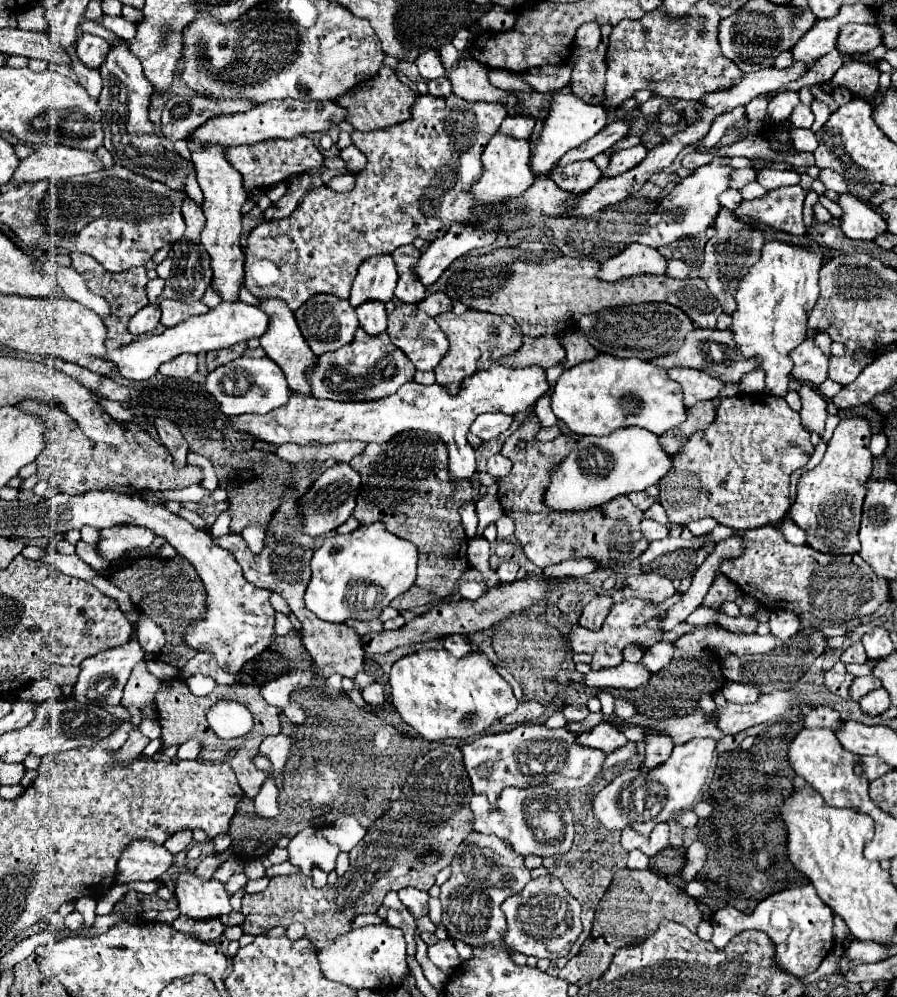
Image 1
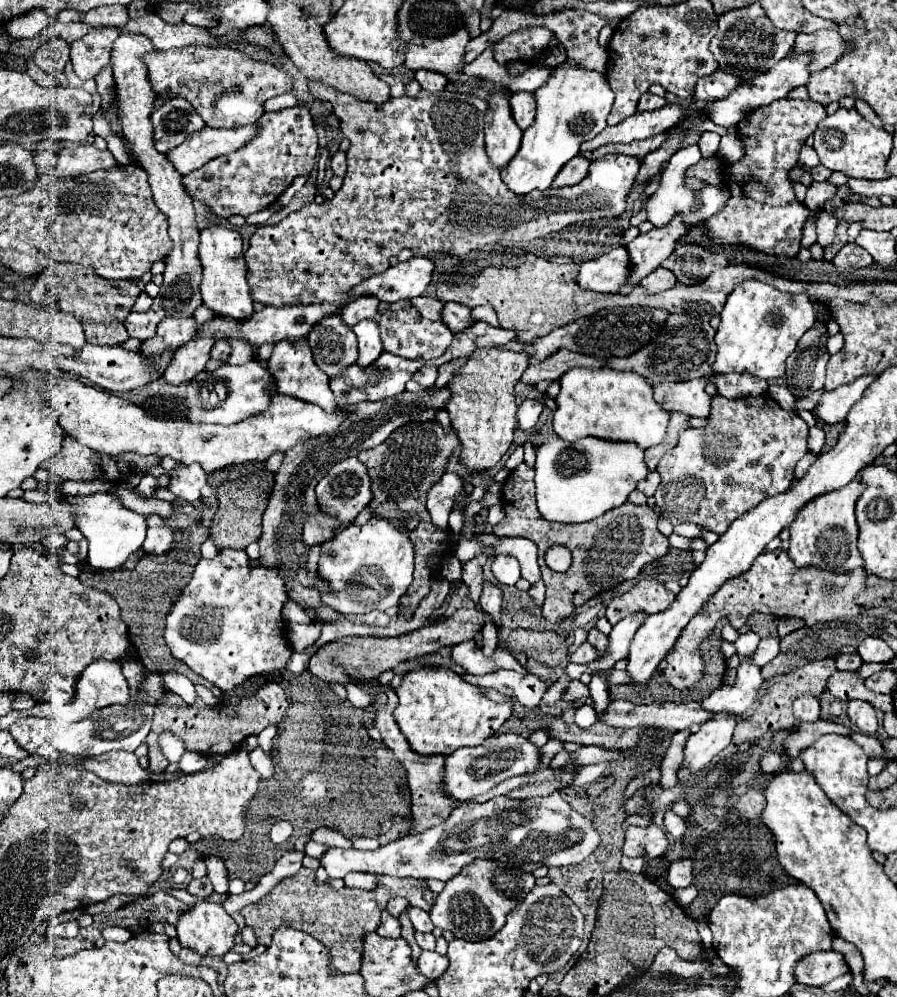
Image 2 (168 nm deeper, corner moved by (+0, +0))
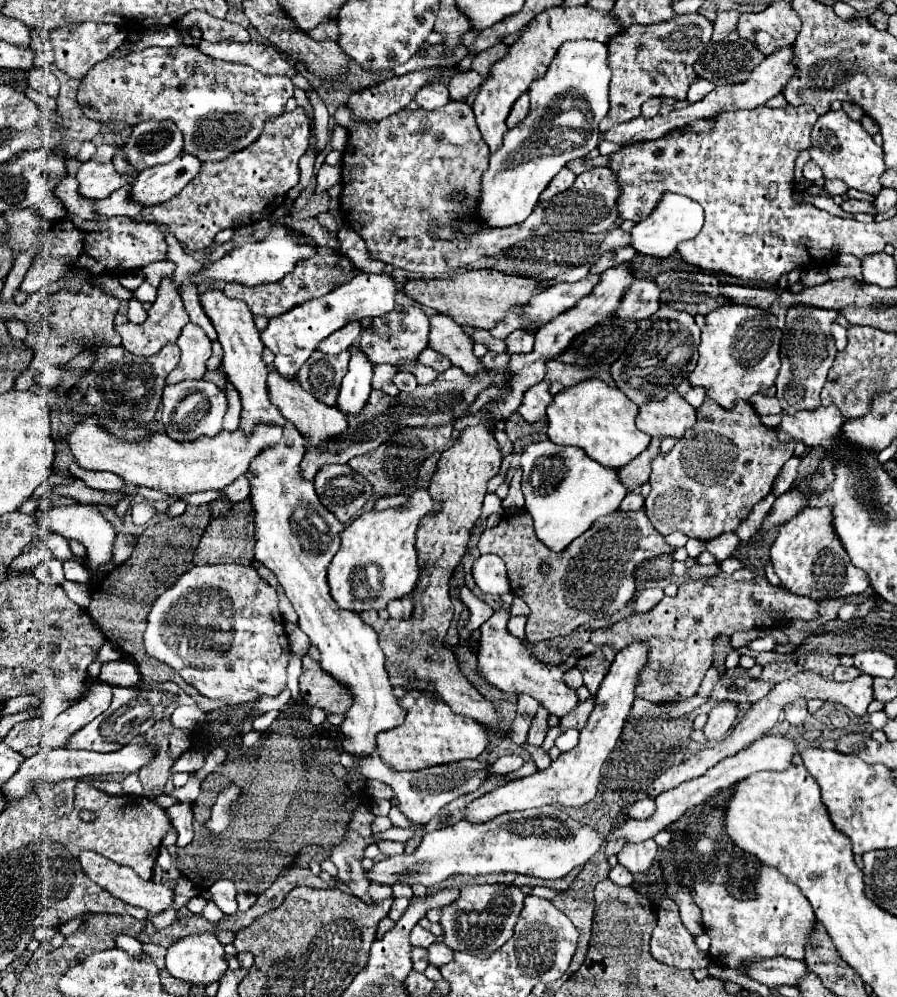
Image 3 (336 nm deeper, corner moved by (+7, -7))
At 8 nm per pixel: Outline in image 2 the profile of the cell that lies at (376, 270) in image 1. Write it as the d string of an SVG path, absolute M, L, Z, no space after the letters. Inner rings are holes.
M371 294L367 296L357 296L357 298L351 298L343 310L341 310L341 316L345 318L345 322L349 326L355 326L361 318L375 318L377 314L377 308L379 308L379 300Z

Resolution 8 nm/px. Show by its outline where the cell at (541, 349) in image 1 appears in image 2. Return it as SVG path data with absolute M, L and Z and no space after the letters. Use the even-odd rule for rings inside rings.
M557 350L555 354L551 354L545 360L539 358L531 358L527 370L521 376L521 382L525 384L537 384L541 380L559 380L569 368L575 366L585 366L585 368L601 368L605 360L601 358L593 358L587 354L579 354L579 352L571 352L571 350Z

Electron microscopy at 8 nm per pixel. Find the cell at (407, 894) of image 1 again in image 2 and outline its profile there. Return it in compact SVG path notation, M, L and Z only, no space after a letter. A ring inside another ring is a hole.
M409 906L407 908L407 916L413 922L413 926L415 926L417 932L431 932L433 930L433 924L431 924L429 914L425 910L421 910L417 906Z

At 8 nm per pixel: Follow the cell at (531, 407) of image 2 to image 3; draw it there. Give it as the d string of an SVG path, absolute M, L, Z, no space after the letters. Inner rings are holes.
M542 381L532 385L526 393L524 393L524 401L518 407L518 413L528 421L534 423L540 417L546 415L546 405L552 403L552 395L550 395L550 383Z

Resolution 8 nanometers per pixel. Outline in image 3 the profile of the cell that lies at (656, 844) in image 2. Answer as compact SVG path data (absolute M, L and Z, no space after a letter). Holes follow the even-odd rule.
M654 839L642 841L638 845L624 845L624 849L618 853L618 863L632 873L644 873L652 865L656 851L658 845L654 843Z

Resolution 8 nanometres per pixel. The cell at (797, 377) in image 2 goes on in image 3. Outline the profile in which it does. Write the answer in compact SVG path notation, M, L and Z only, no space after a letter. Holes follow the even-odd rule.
M790 305L786 311L786 325L782 329L780 341L780 361L782 367L776 377L776 397L784 413L818 409L820 391L824 387L826 375L836 357L836 345L832 337L832 323L838 317L838 311L818 309L812 305Z

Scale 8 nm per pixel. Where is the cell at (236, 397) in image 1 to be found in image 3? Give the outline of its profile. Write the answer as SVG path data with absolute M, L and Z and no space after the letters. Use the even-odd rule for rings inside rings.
M182 381L164 387L162 397L162 423L166 435L174 441L196 441L200 437L214 437L222 431L222 419L226 413L226 395L210 381ZM178 409L182 415L178 415Z

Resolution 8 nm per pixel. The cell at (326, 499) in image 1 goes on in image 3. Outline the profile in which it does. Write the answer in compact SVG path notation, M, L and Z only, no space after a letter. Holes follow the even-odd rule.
M324 465L314 479L322 505L344 525L350 525L372 495L372 485L348 465Z

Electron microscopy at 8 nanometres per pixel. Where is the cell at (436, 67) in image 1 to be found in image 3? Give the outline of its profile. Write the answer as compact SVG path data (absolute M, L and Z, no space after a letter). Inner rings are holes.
M428 83L424 85L416 95L414 95L414 101L418 103L418 107L430 111L430 109L440 109L444 107L448 101L450 101L450 95L448 95L448 87L442 85L442 83Z

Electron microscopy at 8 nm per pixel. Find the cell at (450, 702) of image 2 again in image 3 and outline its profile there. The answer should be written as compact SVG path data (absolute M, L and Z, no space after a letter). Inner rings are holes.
M410 691L400 699L400 705L408 711L406 721L400 727L376 737L382 761L394 771L418 771L434 765L456 763L462 759L476 759L488 743L486 729L482 729L470 717L456 715L450 707L442 705L438 697L430 699L420 691Z

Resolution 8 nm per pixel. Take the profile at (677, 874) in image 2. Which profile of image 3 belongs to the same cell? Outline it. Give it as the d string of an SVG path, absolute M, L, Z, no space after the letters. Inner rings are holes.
M666 897L662 901L662 909L658 909L658 923L652 931L650 953L656 961L680 971L694 971L710 965L710 957L698 951L692 935L680 921L678 905L670 897Z

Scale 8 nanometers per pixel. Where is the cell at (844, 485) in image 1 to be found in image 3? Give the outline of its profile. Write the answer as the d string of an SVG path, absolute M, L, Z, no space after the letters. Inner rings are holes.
M826 507L802 509L798 517L782 525L770 549L770 563L790 593L814 601L860 595L870 585L866 573L850 563L848 553L842 549L838 537L834 537L834 529L830 529L830 509Z

